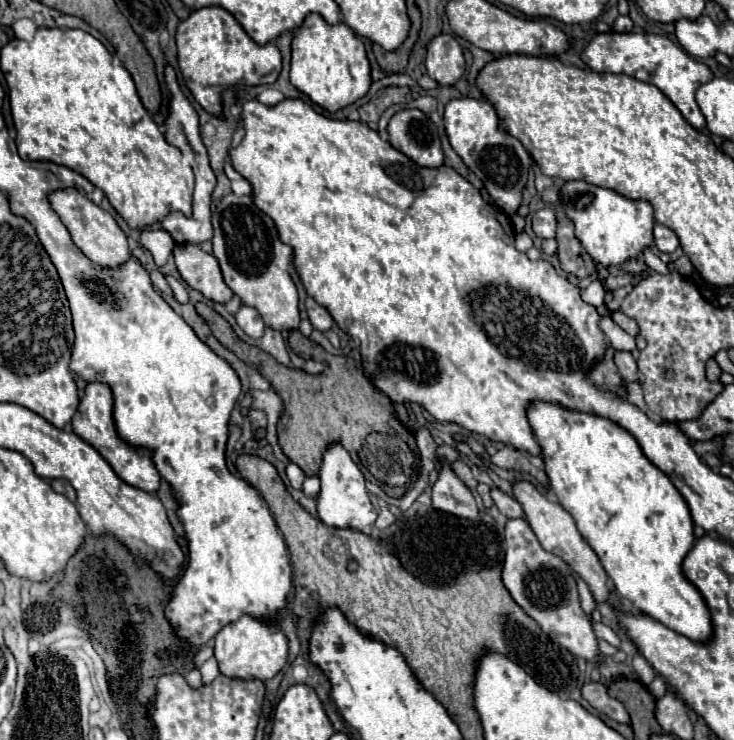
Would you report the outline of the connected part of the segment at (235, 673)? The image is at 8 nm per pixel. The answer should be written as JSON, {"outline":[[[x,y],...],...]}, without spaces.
{"outline":[[[242,615],[238,621],[226,625],[214,641],[214,659],[218,661],[218,669],[226,677],[250,681],[270,681],[284,665],[288,657],[288,639],[280,631],[278,625],[266,625],[250,615]]]}

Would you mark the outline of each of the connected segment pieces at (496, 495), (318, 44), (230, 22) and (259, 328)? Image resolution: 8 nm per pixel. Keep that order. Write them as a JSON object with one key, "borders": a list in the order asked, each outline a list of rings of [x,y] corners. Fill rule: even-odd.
{"borders":[[[[490,489],[490,495],[494,499],[494,505],[500,509],[500,513],[504,513],[506,517],[522,517],[522,507],[514,497],[506,495],[500,489]]],[[[308,13],[292,39],[290,83],[300,93],[306,93],[316,105],[328,111],[342,109],[344,105],[364,97],[372,79],[362,39],[358,39],[358,35],[342,21],[330,25],[322,15]]],[[[218,5],[194,9],[188,15],[188,19],[180,21],[176,45],[178,45],[178,65],[188,89],[192,91],[194,99],[212,115],[220,115],[222,111],[220,105],[222,85],[274,83],[282,69],[278,47],[274,43],[258,45],[256,41],[252,41],[242,29],[242,25],[234,19],[234,15]]],[[[242,305],[236,313],[236,321],[238,321],[238,327],[252,339],[260,339],[264,335],[264,321],[262,317],[258,317],[258,311],[256,309],[250,309],[248,305]]]]}

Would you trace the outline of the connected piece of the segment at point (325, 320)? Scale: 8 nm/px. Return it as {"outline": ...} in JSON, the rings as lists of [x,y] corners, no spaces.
{"outline":[[[306,297],[306,311],[308,311],[308,317],[310,317],[310,323],[316,327],[316,329],[320,329],[320,331],[328,331],[330,327],[332,327],[332,323],[334,323],[334,319],[332,319],[332,315],[322,307],[322,305],[318,305],[312,297]]]}

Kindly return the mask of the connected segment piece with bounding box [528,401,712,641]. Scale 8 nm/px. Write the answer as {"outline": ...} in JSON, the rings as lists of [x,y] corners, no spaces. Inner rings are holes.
{"outline":[[[532,401],[528,421],[542,449],[546,475],[558,503],[574,517],[578,531],[598,555],[618,593],[630,599],[634,609],[648,613],[672,631],[692,641],[706,641],[712,635],[708,607],[682,573],[682,559],[694,543],[694,523],[684,497],[672,481],[644,457],[638,441],[626,429],[606,417],[572,411],[548,401]]]}

